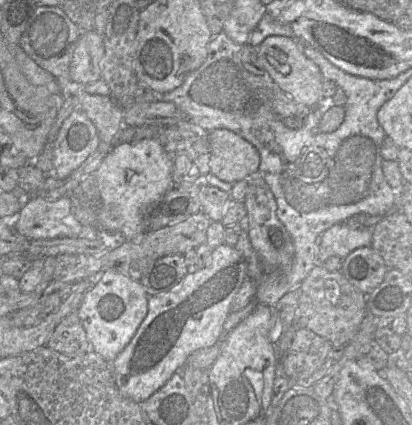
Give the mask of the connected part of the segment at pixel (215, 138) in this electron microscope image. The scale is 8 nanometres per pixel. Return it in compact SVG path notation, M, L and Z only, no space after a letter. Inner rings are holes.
M228 129L211 130L208 139L210 173L231 184L257 175L260 154L250 142Z

